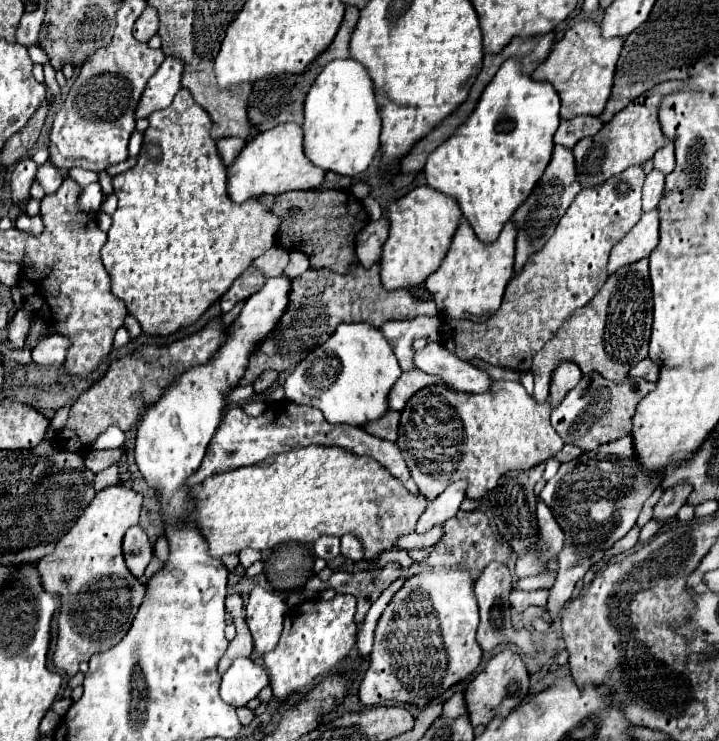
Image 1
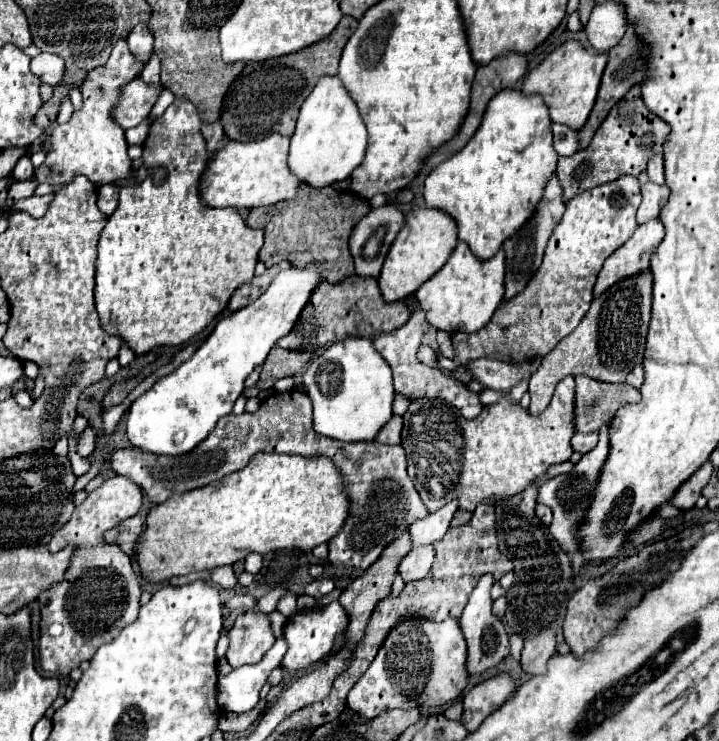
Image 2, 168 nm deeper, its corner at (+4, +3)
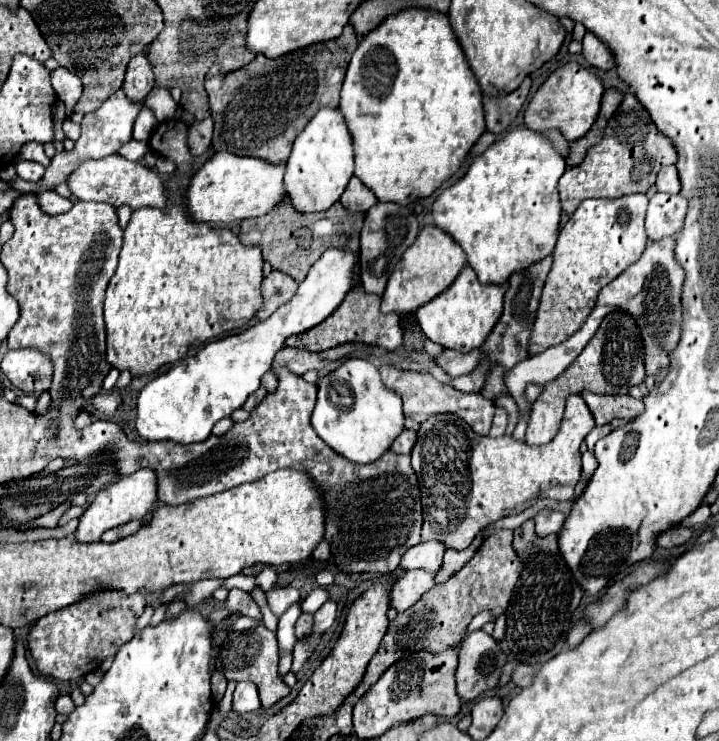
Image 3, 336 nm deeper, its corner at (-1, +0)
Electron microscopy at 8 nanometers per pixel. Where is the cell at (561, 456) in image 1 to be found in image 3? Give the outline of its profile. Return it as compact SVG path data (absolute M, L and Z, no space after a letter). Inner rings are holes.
M603 425L603 427L593 427L593 429L591 429L591 433L585 437L585 443L587 443L589 451L593 451L593 449L595 449L595 443L597 443L601 437L605 437L609 431L611 431L611 427L609 427L609 425Z

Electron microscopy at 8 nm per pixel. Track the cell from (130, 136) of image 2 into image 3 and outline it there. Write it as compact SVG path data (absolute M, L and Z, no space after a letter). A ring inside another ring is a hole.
M143 107L141 113L139 113L139 117L137 117L137 121L135 121L133 139L137 139L137 141L147 141L147 139L151 137L151 133L155 131L155 127L157 127L155 115L153 115L147 107Z

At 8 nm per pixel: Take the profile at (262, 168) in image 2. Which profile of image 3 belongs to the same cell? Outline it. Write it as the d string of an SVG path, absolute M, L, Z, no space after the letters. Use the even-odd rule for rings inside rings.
M219 151L193 175L187 191L189 211L195 221L207 223L231 223L247 217L261 217L275 209L287 195L283 175L285 163L267 163L259 157L239 157Z

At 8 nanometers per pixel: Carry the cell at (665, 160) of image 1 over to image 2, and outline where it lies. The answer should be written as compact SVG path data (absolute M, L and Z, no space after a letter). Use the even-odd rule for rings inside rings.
M656 154L650 162L648 162L648 178L654 184L664 184L664 158L662 154Z

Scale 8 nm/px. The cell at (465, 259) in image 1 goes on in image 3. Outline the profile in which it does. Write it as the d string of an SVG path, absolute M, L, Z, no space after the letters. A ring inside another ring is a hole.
M465 265L463 271L457 275L457 279L439 297L421 305L415 315L417 315L417 321L423 329L423 333L431 341L435 341L443 347L467 353L469 349L483 345L483 341L495 327L495 323L503 311L505 291L507 291L507 283L483 285L483 283L479 283L473 267Z

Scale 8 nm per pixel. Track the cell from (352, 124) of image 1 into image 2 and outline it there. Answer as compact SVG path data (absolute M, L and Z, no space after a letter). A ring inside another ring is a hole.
M326 76L318 80L312 94L304 100L296 130L290 138L290 156L288 168L290 172L306 186L312 188L326 188L334 182L346 180L352 170L362 162L366 154L366 126L354 106L350 94L342 86L338 76Z

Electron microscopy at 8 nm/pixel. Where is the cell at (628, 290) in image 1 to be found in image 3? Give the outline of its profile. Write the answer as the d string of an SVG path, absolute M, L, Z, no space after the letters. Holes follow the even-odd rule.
M615 309L601 321L595 337L591 337L581 355L559 377L555 377L555 381L543 387L539 399L531 405L531 421L527 425L525 441L529 445L543 445L555 437L559 421L563 417L565 399L571 393L581 393L587 389L599 395L617 395L627 393L631 385L637 385L643 379L645 379L645 365L643 365L643 341L639 337L639 327L635 325L635 319L627 311Z

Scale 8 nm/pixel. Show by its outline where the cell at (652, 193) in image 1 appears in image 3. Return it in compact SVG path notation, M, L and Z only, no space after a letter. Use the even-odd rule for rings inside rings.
M655 193L649 199L649 209L645 217L645 231L651 241L657 241L667 235L675 235L683 227L687 211L687 199L681 195Z

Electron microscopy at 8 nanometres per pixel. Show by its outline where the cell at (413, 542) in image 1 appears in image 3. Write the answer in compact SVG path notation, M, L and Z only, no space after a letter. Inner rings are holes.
M411 569L405 573L401 581L395 583L391 593L391 607L397 611L409 609L425 591L435 585L435 575L427 573L427 569Z

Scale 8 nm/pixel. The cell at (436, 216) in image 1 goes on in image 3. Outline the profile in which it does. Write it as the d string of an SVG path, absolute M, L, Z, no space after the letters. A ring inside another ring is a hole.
M425 225L419 231L415 243L403 253L399 265L393 269L387 281L387 289L383 293L381 311L413 313L425 301L431 301L441 291L445 291L451 285L451 281L459 275L459 271L465 267L465 263L467 263L467 257L463 249L459 247L459 243L455 243L455 239L449 233L439 229L437 225Z

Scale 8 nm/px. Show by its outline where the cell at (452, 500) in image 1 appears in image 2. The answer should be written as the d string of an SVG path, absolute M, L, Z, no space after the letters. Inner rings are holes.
M450 502L442 510L428 514L422 522L414 522L414 526L410 526L408 530L412 536L412 546L428 546L442 540L450 526L450 520L454 518L454 512L456 502Z

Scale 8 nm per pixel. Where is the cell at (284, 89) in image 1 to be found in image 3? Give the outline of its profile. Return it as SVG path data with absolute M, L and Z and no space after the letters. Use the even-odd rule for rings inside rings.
M351 25L345 27L343 35L325 43L315 43L305 49L281 55L279 59L269 59L265 55L257 55L249 65L233 71L221 73L219 67L213 67L205 79L205 91L209 95L211 117L215 121L213 147L217 151L229 151L233 155L249 155L261 157L269 163L287 161L295 137L303 131L303 127L313 119L319 107L323 105L339 105L339 91L343 85L345 69L351 59L351 53L359 45L359 35Z

